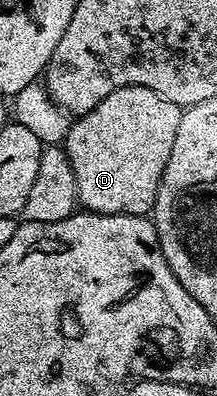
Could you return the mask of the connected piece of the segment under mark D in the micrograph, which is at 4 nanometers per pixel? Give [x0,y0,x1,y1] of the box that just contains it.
[62,87,182,215]

